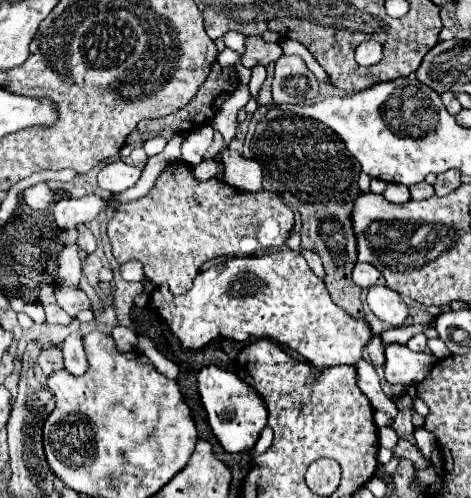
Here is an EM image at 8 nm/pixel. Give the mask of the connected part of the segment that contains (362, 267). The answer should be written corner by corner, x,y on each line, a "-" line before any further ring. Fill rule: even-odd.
358,262
358,264
354,266
354,270
352,270
352,280
354,280
356,286
360,286
362,290
372,288
372,286
378,282
378,278
380,278
380,272
378,272
374,266
370,266
370,264

